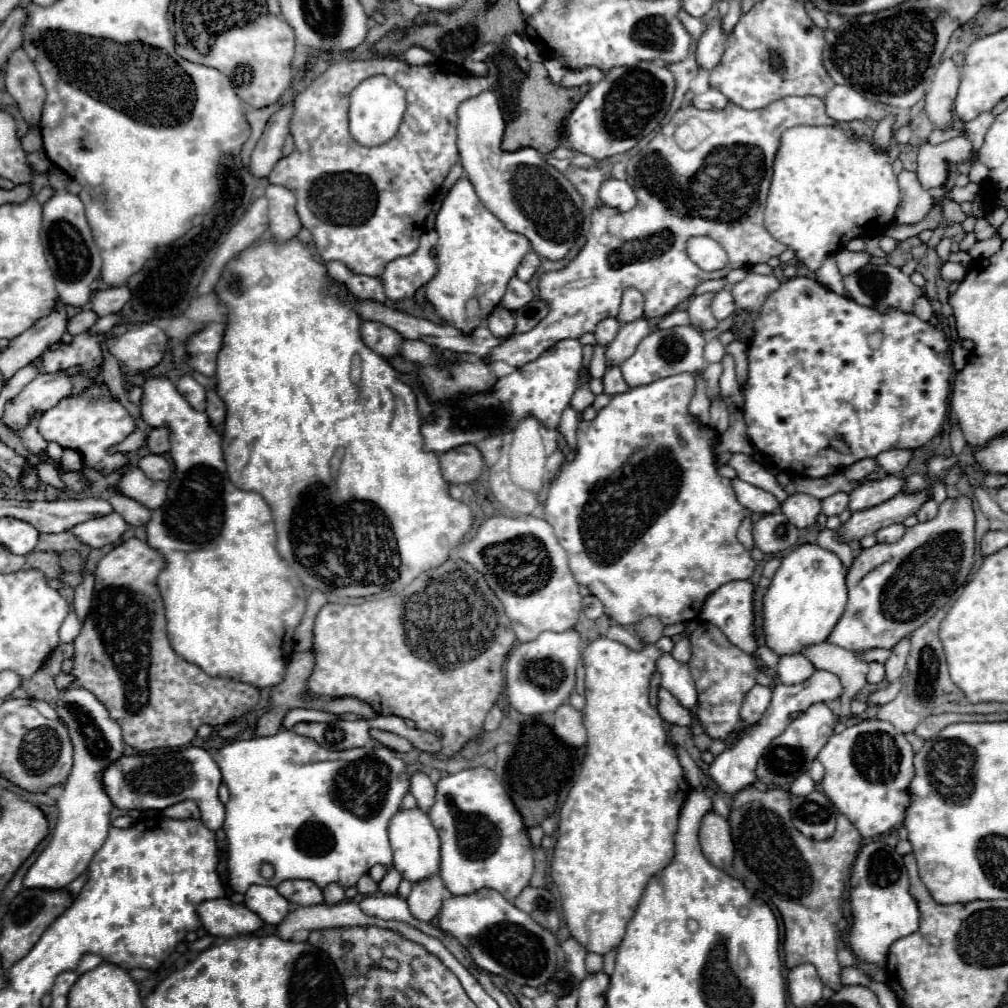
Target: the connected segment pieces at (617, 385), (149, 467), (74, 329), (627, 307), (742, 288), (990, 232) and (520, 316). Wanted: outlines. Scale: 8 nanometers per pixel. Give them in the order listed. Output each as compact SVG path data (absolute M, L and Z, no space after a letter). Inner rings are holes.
M607 367L605 375L603 375L603 385L605 385L605 393L607 395L617 395L617 393L625 393L629 387L623 381L623 375L619 371L619 367Z
M145 455L139 459L139 469L149 477L149 479L169 479L171 477L171 465L163 455Z
M81 311L69 319L67 329L71 335L79 335L79 333L85 333L95 321L97 321L97 315L93 311Z
M625 289L623 303L619 309L621 323L629 323L629 319L639 319L643 315L643 293L639 289Z
M749 271L743 281L731 285L731 293L735 297L737 309L757 311L769 297L769 293L773 293L779 285L781 283L773 275L757 275Z
M977 217L977 223L975 223L975 229L973 229L977 241L983 241L983 239L989 239L997 233L997 229L987 221L987 217Z
M533 299L525 307L515 311L515 321L517 321L517 333L531 331L545 315L549 313L549 303L543 299Z

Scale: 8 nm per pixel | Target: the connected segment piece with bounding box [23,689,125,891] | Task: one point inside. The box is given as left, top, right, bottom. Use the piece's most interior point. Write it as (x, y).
(83, 822)

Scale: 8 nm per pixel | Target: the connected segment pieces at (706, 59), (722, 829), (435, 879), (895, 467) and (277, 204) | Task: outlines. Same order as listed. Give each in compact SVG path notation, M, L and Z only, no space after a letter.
M713 23L705 29L705 33L699 37L699 43L697 43L697 61L701 67L707 67L707 69L713 69L723 51L725 51L725 31L721 29L721 23Z
M705 813L699 829L699 843L709 863L719 869L729 869L733 863L733 841L727 819L717 813Z
M433 875L425 881L415 883L411 895L407 897L409 909L413 911L413 915L417 915L417 919L431 921L441 909L443 891L445 891L445 885L439 875Z
M893 449L893 451L883 451L881 455L875 457L877 465L885 471L885 473L901 473L909 459L911 459L913 451L901 451L901 449Z
M267 185L265 199L269 201L269 229L273 239L285 241L297 235L301 221L295 213L295 193L281 185Z

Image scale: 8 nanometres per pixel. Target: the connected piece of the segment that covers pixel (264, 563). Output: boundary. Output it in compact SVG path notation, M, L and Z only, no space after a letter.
M147 375L143 385L143 397L141 397L141 417L145 423L149 423L151 427L169 427L171 429L171 459L175 463L175 475L169 483L169 495L167 501L153 511L149 523L147 523L147 543L161 551L165 555L165 569L159 575L159 589L165 601L165 617L167 617L167 631L169 631L169 639L171 639L171 647L173 651L183 657L187 663L199 665L207 675L211 677L225 677L225 679L233 679L233 681L241 681L241 683L249 683L257 689L263 687L273 687L277 683L283 681L285 677L285 667L287 667L287 655L283 651L283 643L293 643L293 633L295 627L301 623L303 611L305 611L305 587L301 593L301 581L297 579L297 573L289 567L289 563L277 553L275 543L277 543L277 535L275 535L275 527L273 527L273 517L269 511L269 505L261 499L261 495L257 493L247 493L237 489L225 469L225 459L223 459L223 451L221 451L221 437L215 433L215 429L209 425L209 419L205 413L193 409L187 399L175 389L175 385L167 379L167 377L153 377Z

